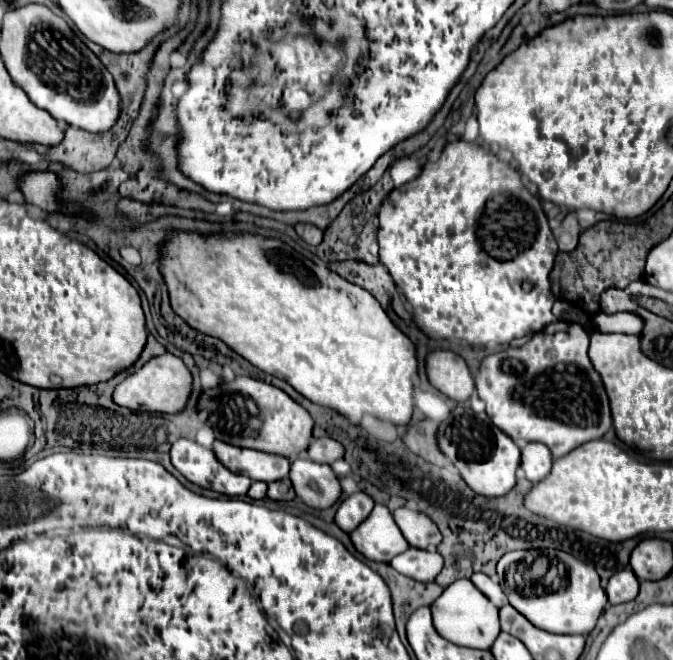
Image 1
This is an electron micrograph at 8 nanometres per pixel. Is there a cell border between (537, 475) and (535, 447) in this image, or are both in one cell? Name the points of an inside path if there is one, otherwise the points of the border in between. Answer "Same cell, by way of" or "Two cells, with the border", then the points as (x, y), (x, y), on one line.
Same cell, by way of (533, 462)

